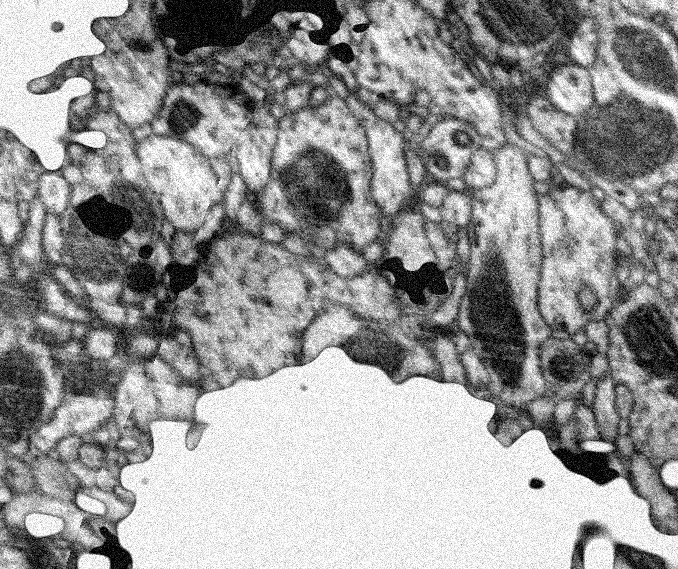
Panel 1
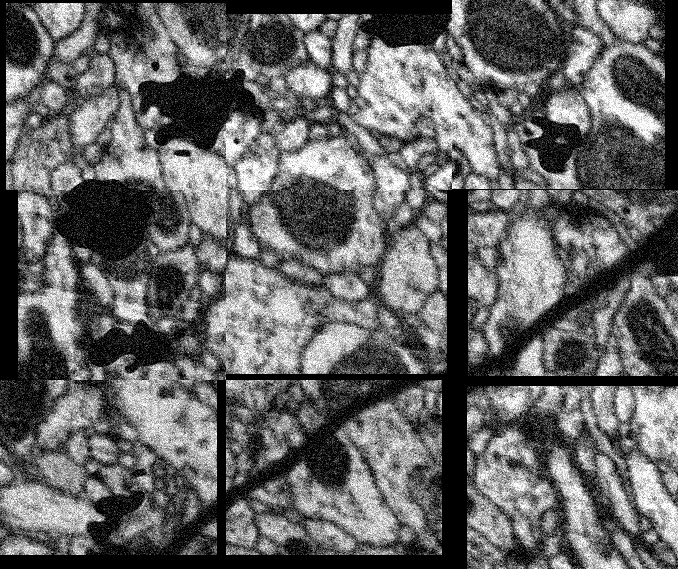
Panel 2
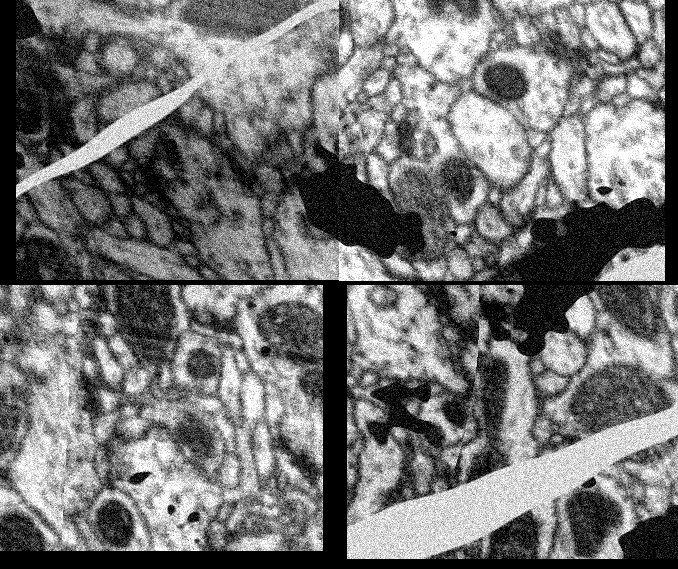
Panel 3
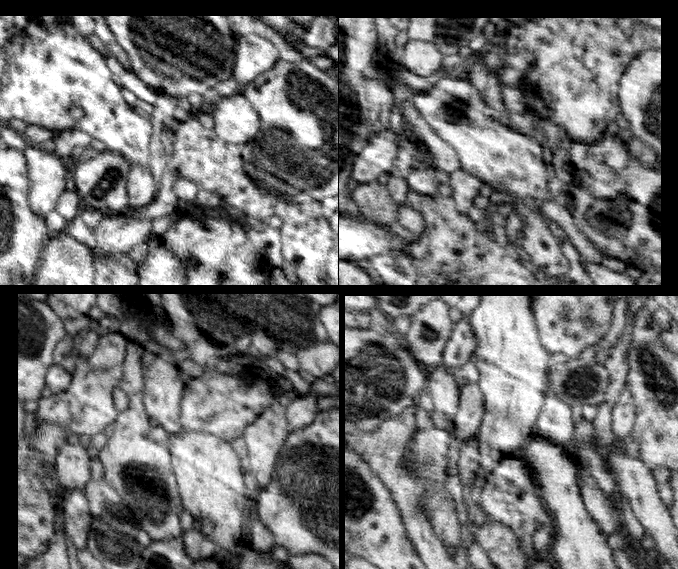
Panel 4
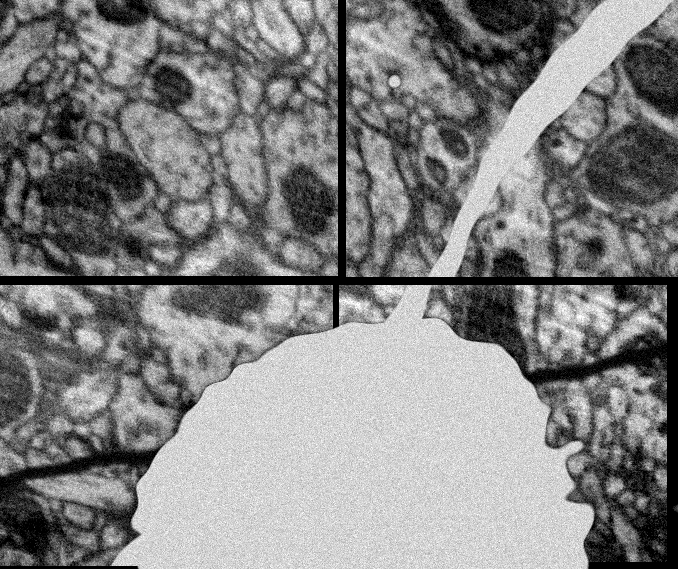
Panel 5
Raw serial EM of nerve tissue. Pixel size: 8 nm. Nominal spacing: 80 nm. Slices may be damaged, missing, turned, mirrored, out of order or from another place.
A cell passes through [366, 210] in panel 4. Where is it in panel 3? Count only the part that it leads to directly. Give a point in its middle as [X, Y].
[92, 202]

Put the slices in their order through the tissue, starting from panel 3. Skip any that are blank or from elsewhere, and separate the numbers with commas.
3, 5, 1, 2, 4

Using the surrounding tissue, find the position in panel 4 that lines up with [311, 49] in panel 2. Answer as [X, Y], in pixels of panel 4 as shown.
[324, 323]

